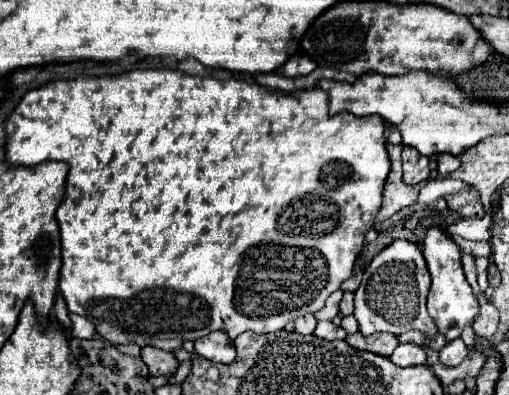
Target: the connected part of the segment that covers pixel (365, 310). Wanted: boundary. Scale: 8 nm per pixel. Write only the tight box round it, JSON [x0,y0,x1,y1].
[355,239,437,339]

